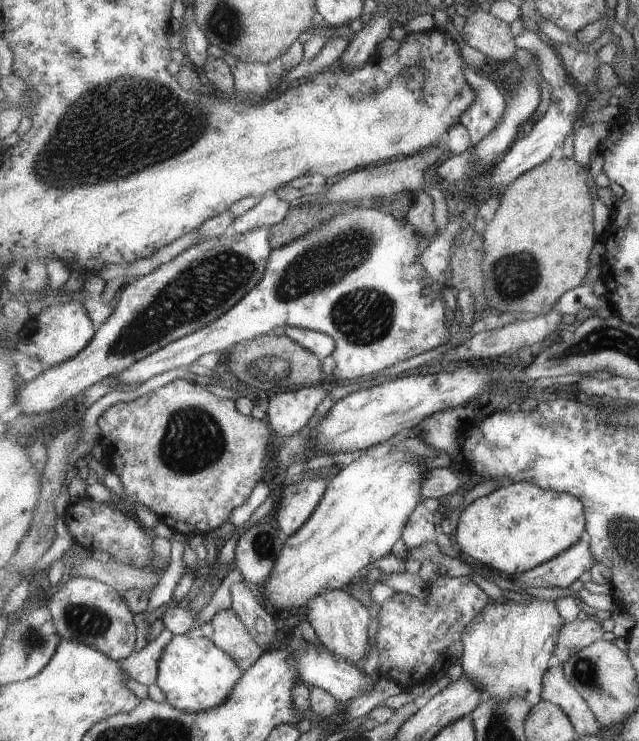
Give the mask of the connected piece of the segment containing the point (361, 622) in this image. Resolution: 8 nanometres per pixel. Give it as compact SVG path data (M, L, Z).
M349 589L325 590L323 594L315 596L309 602L306 617L325 648L332 650L335 656L361 666L370 648L367 628L371 622L371 614L366 606L353 598Z

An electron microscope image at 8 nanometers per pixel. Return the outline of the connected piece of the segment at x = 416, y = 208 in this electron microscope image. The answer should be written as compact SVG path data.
M410 190L408 193L415 198L415 202L407 212L407 221L417 228L417 236L433 238L439 231L434 219L434 201L425 190Z

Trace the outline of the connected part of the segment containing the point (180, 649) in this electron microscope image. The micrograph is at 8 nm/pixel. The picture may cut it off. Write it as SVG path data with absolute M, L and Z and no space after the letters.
M197 634L175 635L159 663L156 684L165 693L167 701L179 710L205 712L227 702L227 698L233 694L233 688L243 678L243 673L233 656L219 648L210 638Z

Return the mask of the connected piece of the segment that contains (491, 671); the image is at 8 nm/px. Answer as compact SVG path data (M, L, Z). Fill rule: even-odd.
M530 597L523 604L491 602L463 632L462 676L473 678L485 690L486 697L497 698L499 702L519 696L531 706L539 704L544 679L554 665L553 654L566 617L561 613L559 600Z

